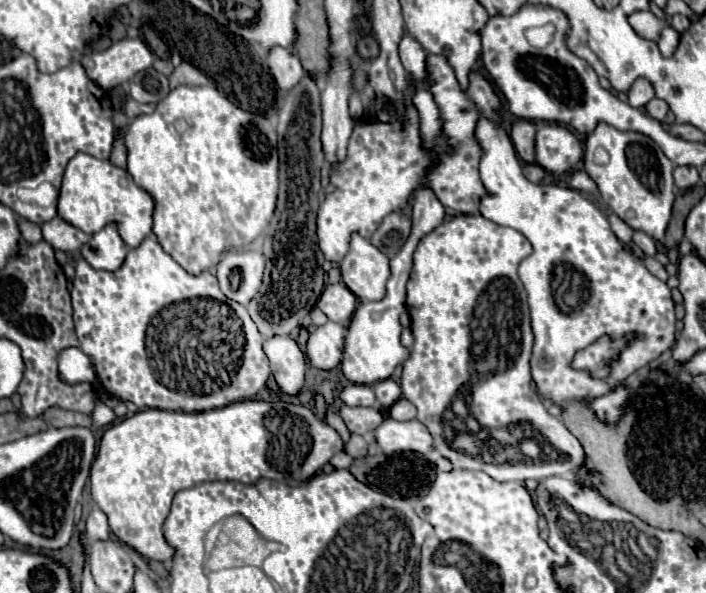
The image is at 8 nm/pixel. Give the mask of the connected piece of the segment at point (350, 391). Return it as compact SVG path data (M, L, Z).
M350 384L340 392L340 400L348 406L378 406L376 394L370 386L358 386L358 384Z

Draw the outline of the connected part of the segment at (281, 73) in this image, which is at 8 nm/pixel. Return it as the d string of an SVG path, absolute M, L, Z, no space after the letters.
M282 48L270 50L268 64L270 64L270 72L282 92L292 90L304 76L304 68L302 68L300 60L294 54L290 54L288 50L282 50Z

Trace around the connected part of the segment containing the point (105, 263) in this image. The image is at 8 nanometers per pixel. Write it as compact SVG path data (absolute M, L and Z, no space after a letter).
M104 226L92 234L90 240L80 248L80 256L94 270L118 270L126 258L126 244L122 242L116 226Z

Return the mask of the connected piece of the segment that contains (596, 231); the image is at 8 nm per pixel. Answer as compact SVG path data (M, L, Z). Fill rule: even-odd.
M480 116L474 136L482 148L480 178L486 188L480 214L498 226L518 230L532 244L532 254L520 262L518 274L528 292L534 332L530 368L538 390L554 404L606 396L630 374L672 348L676 314L670 288L652 276L640 258L632 256L628 244L632 242L634 230L610 208L606 208L606 220L602 210L578 192L592 192L600 200L598 186L588 174L582 170L574 172L570 178L574 190L554 184L532 184L524 178L516 150L498 122ZM602 336L630 338L630 344L626 344L616 358L608 360L608 376L596 378L588 370L572 368L576 352Z

